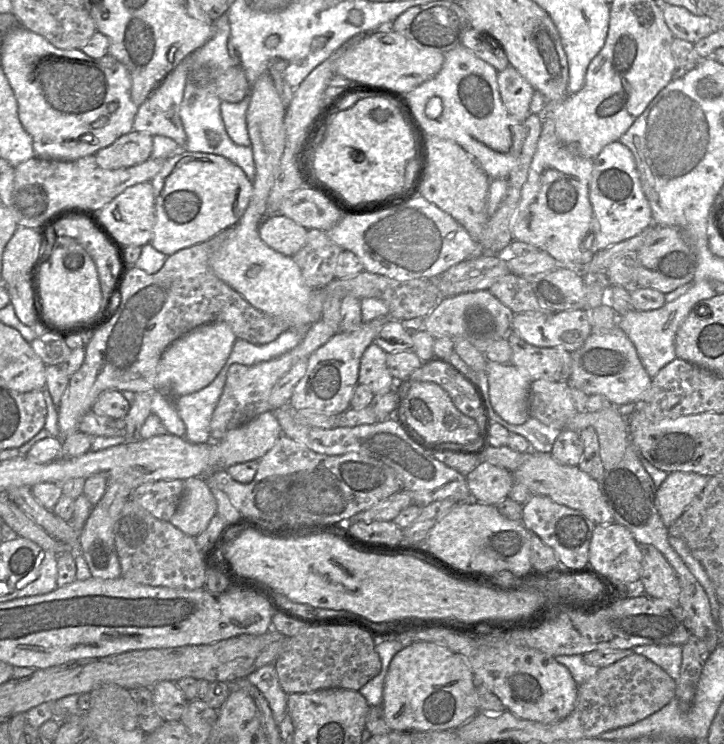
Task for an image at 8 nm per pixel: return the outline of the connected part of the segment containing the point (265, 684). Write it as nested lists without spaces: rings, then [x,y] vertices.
[[[267,664],[246,679],[263,694],[267,700],[277,726],[282,722],[287,713],[288,694],[282,689],[274,664]]]

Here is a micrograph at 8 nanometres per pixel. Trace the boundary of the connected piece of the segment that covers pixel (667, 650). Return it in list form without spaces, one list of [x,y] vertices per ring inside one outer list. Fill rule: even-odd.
[[[640,645],[633,653],[642,655],[661,667],[675,681],[680,677],[682,646],[679,645]]]

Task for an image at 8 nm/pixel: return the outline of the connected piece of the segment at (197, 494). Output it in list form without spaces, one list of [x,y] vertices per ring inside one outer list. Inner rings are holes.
[[[190,477],[184,480],[182,498],[169,522],[195,538],[207,528],[216,514],[216,500],[205,479]]]

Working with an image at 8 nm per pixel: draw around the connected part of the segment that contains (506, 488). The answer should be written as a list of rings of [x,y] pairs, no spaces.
[[[480,461],[466,476],[466,482],[471,499],[481,504],[496,506],[508,497],[514,478],[512,472],[505,468]]]

